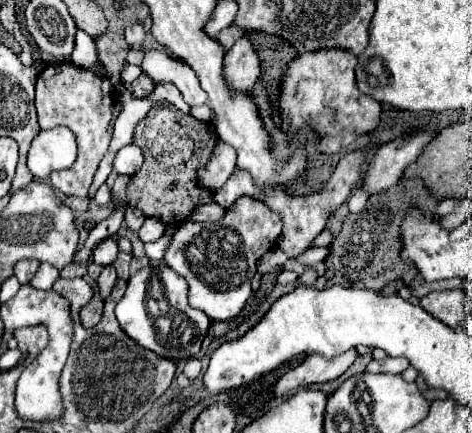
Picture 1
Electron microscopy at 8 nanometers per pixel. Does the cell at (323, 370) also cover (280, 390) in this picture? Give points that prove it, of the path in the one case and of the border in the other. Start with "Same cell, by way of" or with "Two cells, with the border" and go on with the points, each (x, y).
Same cell, by way of (291, 380)

